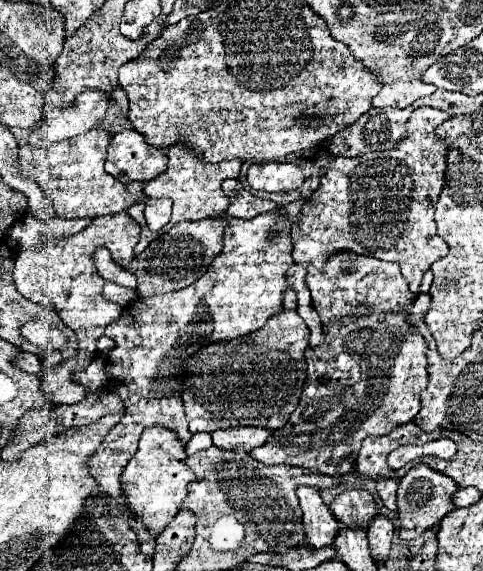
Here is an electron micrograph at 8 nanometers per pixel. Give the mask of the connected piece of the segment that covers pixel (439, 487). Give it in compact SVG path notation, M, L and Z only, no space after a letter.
M420 463L414 469L410 469L410 473L406 473L398 481L398 517L400 517L398 537L416 539L420 533L440 523L442 517L454 509L452 495L456 489L458 485L448 475L428 467L426 463Z

